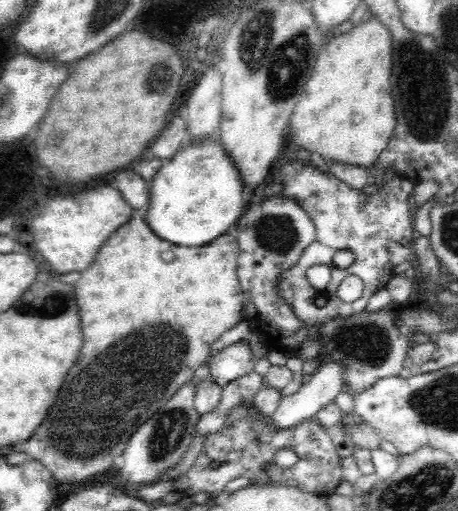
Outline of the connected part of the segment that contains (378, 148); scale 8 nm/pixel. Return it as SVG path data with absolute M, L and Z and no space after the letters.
M375 16L364 20L341 34L332 34L323 43L311 77L304 87L303 95L291 115L289 132L293 143L311 151L317 151L323 158L333 158L357 167L371 170L377 157L383 153L398 125L395 115L395 103L391 97L390 80L392 77L393 59L391 31Z

